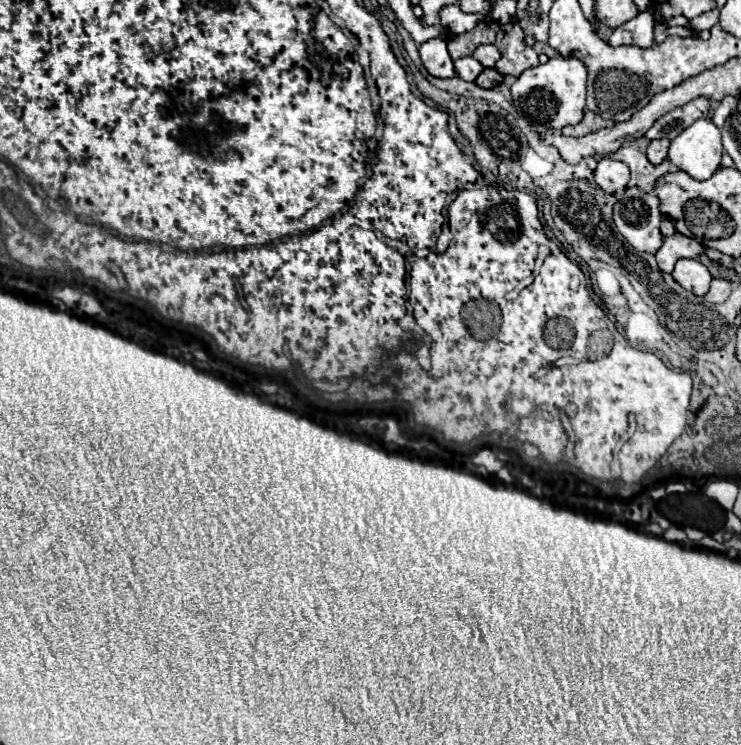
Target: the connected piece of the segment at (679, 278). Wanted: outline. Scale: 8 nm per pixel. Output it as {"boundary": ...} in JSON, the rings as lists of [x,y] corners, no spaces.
{"boundary":[[[680,259],[672,271],[672,277],[676,283],[680,283],[686,291],[694,295],[706,295],[712,281],[708,269],[696,259]]]}

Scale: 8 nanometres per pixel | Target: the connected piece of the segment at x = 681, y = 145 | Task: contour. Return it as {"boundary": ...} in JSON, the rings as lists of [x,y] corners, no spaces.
{"boundary":[[[698,119],[672,141],[670,151],[668,159],[680,171],[688,173],[696,181],[706,181],[720,167],[720,129],[710,119]]]}

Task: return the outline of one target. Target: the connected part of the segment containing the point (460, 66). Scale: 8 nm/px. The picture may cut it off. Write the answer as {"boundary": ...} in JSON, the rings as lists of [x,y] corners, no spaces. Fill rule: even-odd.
{"boundary":[[[460,57],[454,61],[454,69],[456,69],[456,75],[462,77],[464,81],[474,81],[484,67],[474,57]]]}

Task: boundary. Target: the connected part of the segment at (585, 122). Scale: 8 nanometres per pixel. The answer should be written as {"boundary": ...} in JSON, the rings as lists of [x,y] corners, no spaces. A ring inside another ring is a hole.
{"boundary":[[[586,111],[584,113],[584,119],[574,125],[574,127],[564,127],[562,129],[562,135],[570,135],[570,137],[584,137],[588,133],[594,133],[598,129],[604,129],[604,127],[610,127],[610,121],[604,121],[600,115],[592,113],[592,111]]]}

